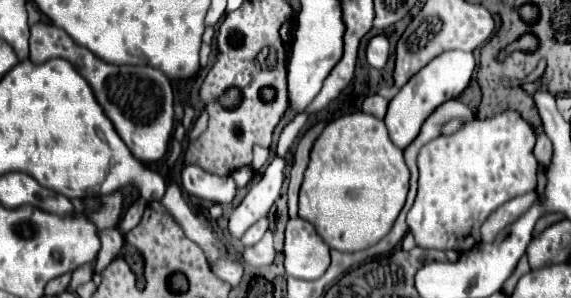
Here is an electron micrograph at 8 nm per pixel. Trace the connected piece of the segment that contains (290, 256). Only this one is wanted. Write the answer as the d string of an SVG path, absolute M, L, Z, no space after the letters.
M289 218L285 228L285 270L287 276L317 280L329 268L329 246L303 218Z

